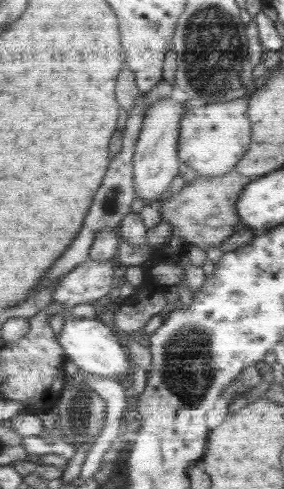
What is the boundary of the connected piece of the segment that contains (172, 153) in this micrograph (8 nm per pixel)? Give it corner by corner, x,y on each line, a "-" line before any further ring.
160,98
152,108
145,112
146,117
142,122
142,127
135,145
133,155
133,182
136,196
141,196
142,200
151,205
152,202
161,200
167,190
170,190
171,180
179,174
180,161
178,156
179,138
181,128
179,128
182,116
189,110
182,107
179,101
168,98

